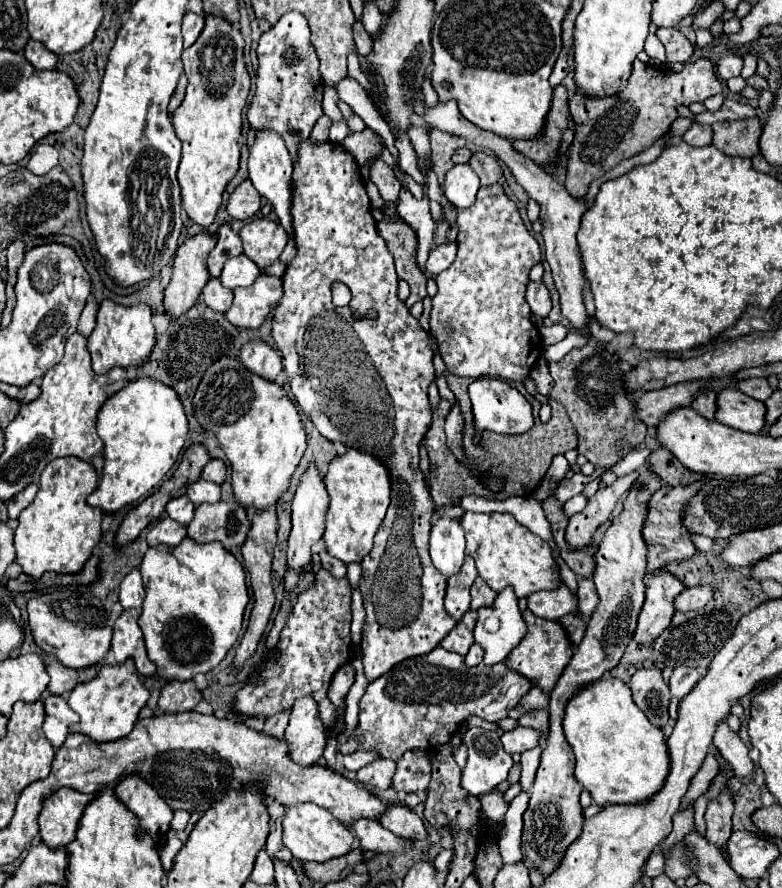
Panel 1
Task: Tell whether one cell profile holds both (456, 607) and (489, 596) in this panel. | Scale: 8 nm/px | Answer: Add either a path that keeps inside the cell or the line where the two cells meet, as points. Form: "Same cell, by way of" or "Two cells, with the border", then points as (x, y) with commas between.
Two cells, with the border (470, 610), (470, 588), (478, 576)

